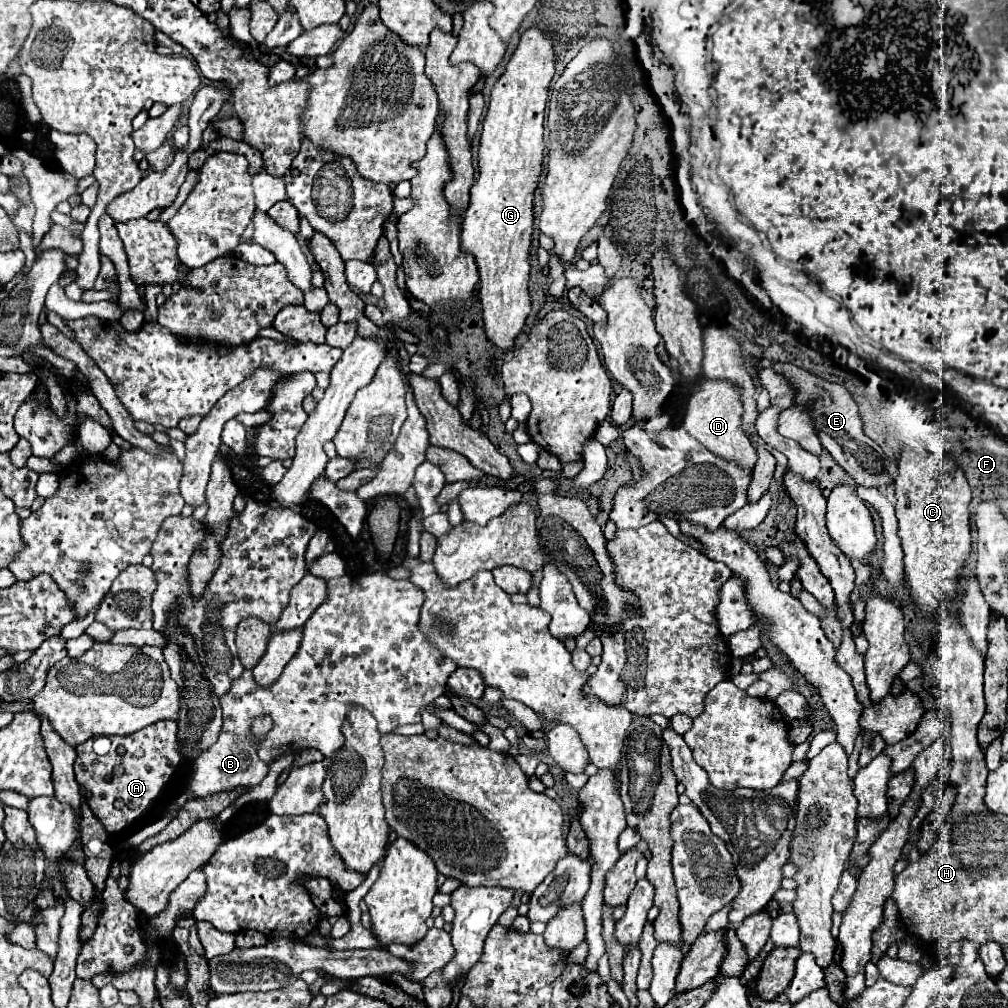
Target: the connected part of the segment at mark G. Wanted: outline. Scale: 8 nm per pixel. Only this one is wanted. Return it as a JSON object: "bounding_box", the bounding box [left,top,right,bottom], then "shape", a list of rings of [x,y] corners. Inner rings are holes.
{"bounding_box":[462,27,554,349],"shape":[[[528,27],[520,43],[510,57],[506,71],[494,83],[490,95],[490,107],[482,123],[482,137],[478,149],[478,179],[470,189],[470,205],[464,211],[462,223],[462,251],[476,257],[480,267],[480,301],[484,307],[484,327],[488,339],[500,347],[510,349],[516,335],[522,331],[530,313],[530,245],[534,233],[534,191],[540,183],[544,161],[544,109],[548,99],[548,87],[554,77],[554,47],[550,39],[538,27]]]}

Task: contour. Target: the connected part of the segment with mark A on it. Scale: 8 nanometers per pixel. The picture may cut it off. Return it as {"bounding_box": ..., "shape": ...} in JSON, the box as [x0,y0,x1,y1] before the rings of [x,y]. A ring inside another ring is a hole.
{"bounding_box":[76,721,182,833],"shape":[[[158,721],[132,735],[110,737],[112,749],[104,757],[92,751],[92,741],[94,739],[88,739],[76,747],[76,781],[80,783],[80,789],[88,793],[88,805],[98,821],[106,827],[106,831],[120,833],[146,813],[146,809],[158,799],[178,769],[182,761],[178,727],[174,721]]]}

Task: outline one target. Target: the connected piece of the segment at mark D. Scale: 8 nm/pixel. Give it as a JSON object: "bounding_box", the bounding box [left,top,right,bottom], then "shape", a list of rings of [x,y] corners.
{"bounding_box":[682,379,758,467],"shape":[[[704,379],[696,393],[688,399],[682,427],[700,443],[704,443],[712,453],[722,455],[724,459],[732,459],[740,463],[742,467],[754,467],[758,461],[758,453],[750,437],[742,429],[742,399],[740,399],[740,387],[730,381],[720,379]]]}

